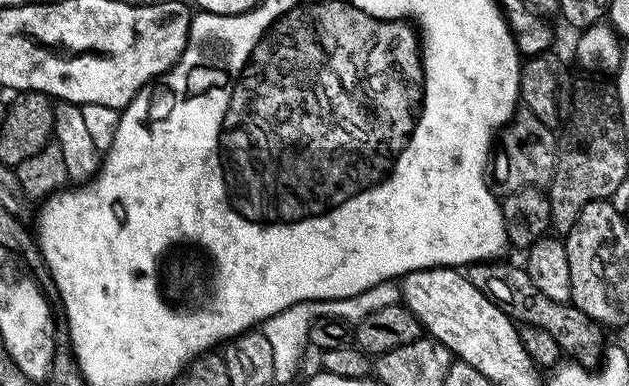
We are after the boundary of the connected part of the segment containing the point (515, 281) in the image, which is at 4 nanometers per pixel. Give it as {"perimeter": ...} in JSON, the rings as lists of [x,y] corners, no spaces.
{"perimeter":[[[488,260],[476,262],[466,267],[465,273],[473,284],[473,288],[481,288],[511,319],[523,326],[545,328],[553,340],[563,349],[564,355],[570,356],[580,366],[595,368],[605,357],[605,341],[603,342],[604,327],[574,304],[551,302],[549,296],[541,296],[537,284],[529,280],[526,269],[522,265],[510,266],[504,260]]]}

